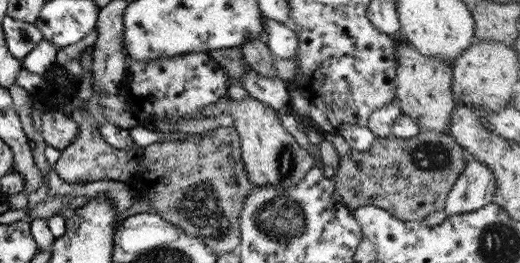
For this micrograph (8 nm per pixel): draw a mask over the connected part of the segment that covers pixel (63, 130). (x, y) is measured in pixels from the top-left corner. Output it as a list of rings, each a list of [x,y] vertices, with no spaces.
[[[60,111],[44,112],[40,129],[47,147],[63,152],[77,137],[78,124]]]

